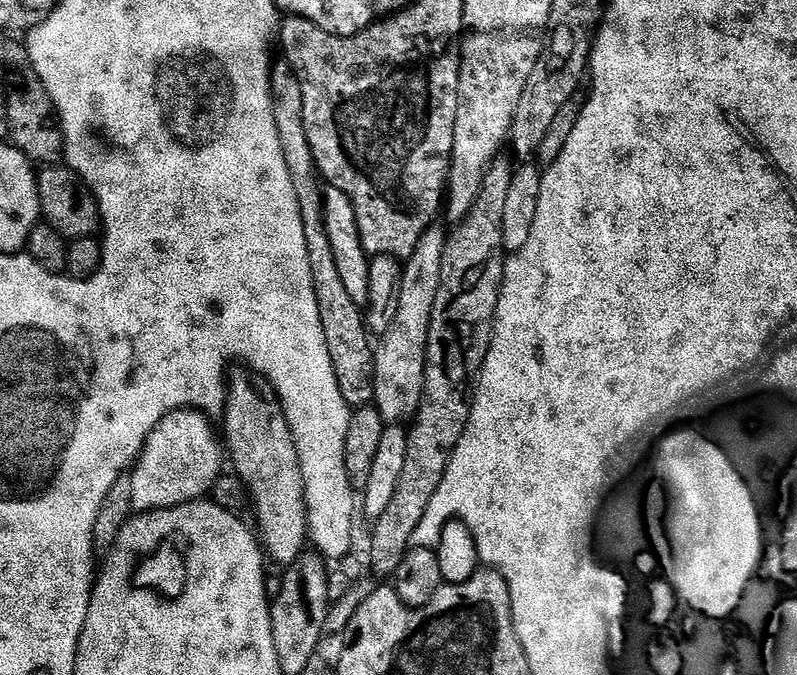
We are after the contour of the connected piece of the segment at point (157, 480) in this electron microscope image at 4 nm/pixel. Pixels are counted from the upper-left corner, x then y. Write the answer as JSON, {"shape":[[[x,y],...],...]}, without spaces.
{"shape":[[[177,410],[162,417],[147,433],[144,447],[131,469],[132,504],[137,513],[173,508],[209,495],[212,483],[220,476],[220,463],[223,460],[225,463],[226,456],[207,419],[209,417],[200,410]]]}

